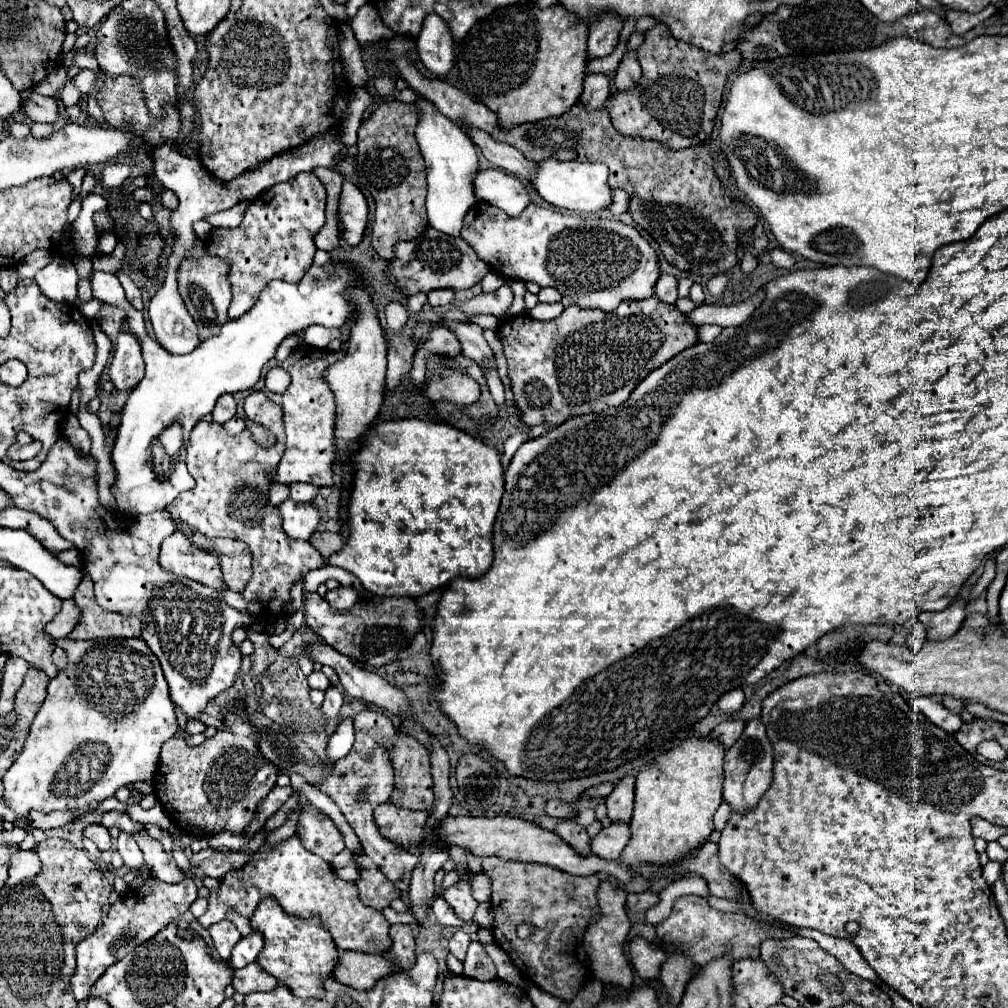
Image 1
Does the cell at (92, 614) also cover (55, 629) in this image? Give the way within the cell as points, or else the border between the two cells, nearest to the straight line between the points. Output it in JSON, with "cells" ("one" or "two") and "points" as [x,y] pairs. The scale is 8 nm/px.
{"cells":"two","points":[[68,638],[73,629],[75,629],[76,624],[80,621],[80,607],[73,598]]}

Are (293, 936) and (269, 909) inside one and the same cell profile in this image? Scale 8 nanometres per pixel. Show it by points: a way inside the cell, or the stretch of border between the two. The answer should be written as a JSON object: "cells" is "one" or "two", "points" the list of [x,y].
{"cells":"one","points":[[282,923]]}

